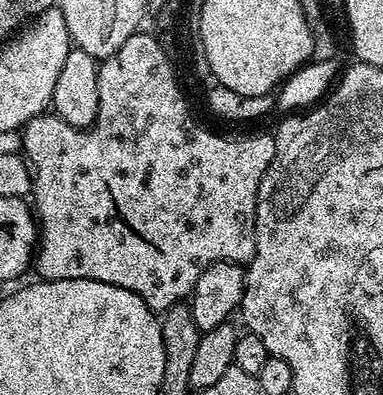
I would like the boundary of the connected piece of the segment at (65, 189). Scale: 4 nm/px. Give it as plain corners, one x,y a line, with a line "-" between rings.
137,33
131,35
126,41
122,41
122,49
118,49
107,59
99,64
100,72
98,73
98,113
96,121
90,127
79,128
71,127
65,119
61,119
55,113
45,113
43,115
35,115
34,118
25,123
22,128
22,154
29,164
34,168
34,178
32,180
31,202
34,204
34,214
38,220
38,246
34,251
34,271
37,271
41,280
46,279
93,279
94,281
102,281
106,285
118,285
122,289
130,289
134,293
138,293
138,297
142,297
142,301
146,301
146,305
150,310
163,313
169,311
170,308
177,306
183,297
191,296
194,285
198,281
198,277
202,277
202,273
210,265
215,263
238,263
247,265
251,263
254,253
256,252
256,198
258,197
258,185
262,181
262,177
266,173
266,169
270,165
270,161
274,161
274,153
276,152
276,141
271,134
268,135
244,135
241,139
227,139
224,135
215,135
212,131
207,131
204,127
196,127
196,119
188,112
188,103
184,100
184,95
180,92
178,75
170,73
166,65
167,61
161,56
162,48
155,40
154,34

